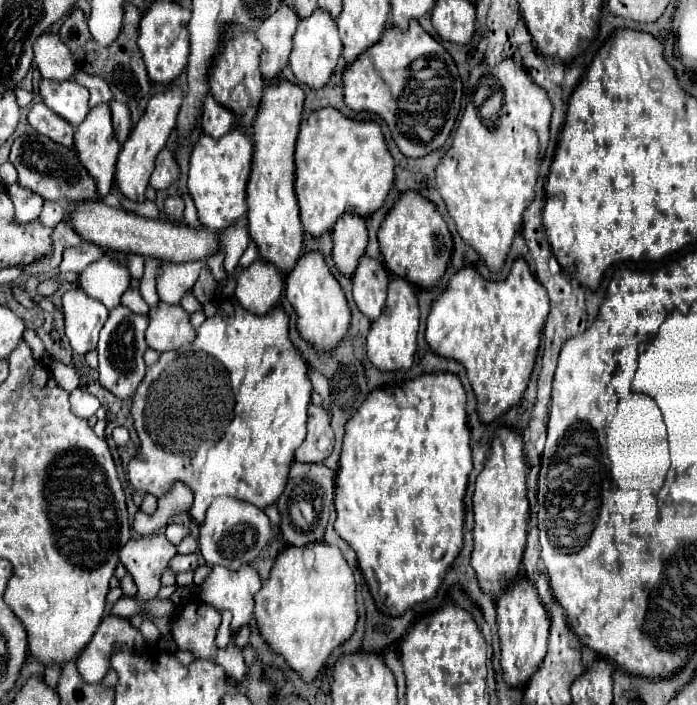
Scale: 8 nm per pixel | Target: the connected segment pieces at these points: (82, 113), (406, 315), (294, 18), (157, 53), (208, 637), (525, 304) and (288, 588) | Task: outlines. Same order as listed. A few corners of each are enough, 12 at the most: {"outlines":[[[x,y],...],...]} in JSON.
{"outlines":[[[40,81],[46,107],[78,127],[88,89],[74,81]],[[392,277],[384,313],[372,321],[368,359],[408,369],[416,353],[418,299]],[[280,5],[258,29],[262,75],[280,75],[300,17]],[[154,1],[140,19],[148,77],[172,83],[188,65],[190,9]],[[186,603],[172,637],[194,659],[214,661],[220,611]],[[524,257],[450,277],[434,353],[466,367],[490,423],[520,401],[550,311]],[[288,546],[254,595],[264,641],[312,681],[356,625],[338,547]]]}

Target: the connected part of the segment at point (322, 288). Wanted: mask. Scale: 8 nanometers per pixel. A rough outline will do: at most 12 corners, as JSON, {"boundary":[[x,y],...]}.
{"boundary":[[320,251],[286,275],[306,341],[332,349],[350,309]]}

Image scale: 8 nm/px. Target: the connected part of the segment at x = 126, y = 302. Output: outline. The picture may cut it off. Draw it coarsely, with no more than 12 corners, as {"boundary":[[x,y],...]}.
{"boundary":[[128,289],[122,295],[122,305],[138,315],[148,313],[138,289]]}

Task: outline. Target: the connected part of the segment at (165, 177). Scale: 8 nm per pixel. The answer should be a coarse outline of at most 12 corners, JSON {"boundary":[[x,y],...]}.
{"boundary":[[170,149],[156,157],[150,187],[156,191],[178,183],[180,167]]}

